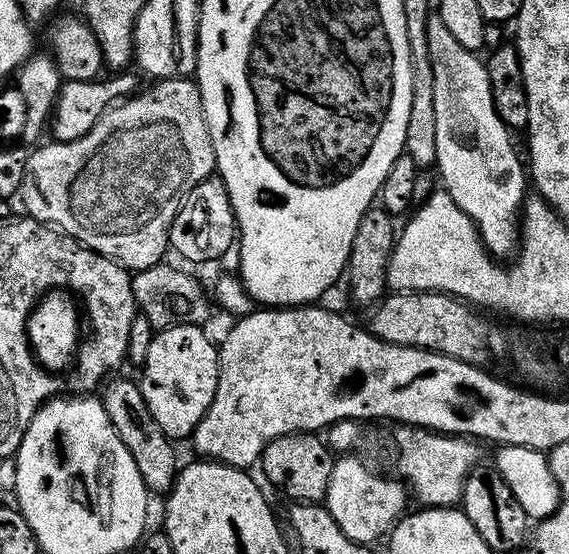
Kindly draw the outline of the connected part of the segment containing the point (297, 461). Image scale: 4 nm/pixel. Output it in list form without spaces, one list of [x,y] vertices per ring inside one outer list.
[[[289,433],[283,437],[272,439],[268,447],[264,447],[260,458],[262,473],[294,503],[318,503],[328,491],[336,457],[329,444],[321,441],[318,433]]]

